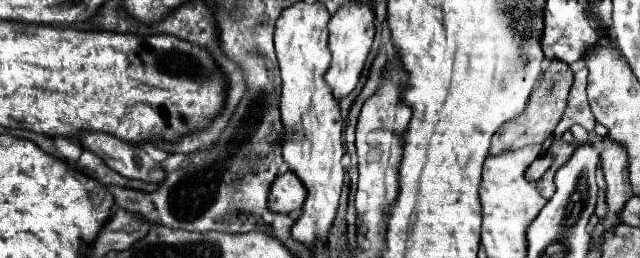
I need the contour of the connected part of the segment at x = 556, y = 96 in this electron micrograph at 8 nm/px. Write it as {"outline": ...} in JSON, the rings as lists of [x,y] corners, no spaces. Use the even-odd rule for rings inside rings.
{"outline":[[[549,61],[545,65],[543,77],[539,81],[539,85],[533,89],[527,109],[523,111],[525,115],[515,117],[513,121],[505,123],[497,133],[495,133],[495,141],[491,143],[489,155],[499,155],[503,151],[515,151],[527,145],[543,145],[555,131],[557,123],[563,117],[563,111],[567,107],[567,93],[571,89],[571,81],[573,81],[573,73],[569,69],[569,65],[565,65],[563,61]]]}

